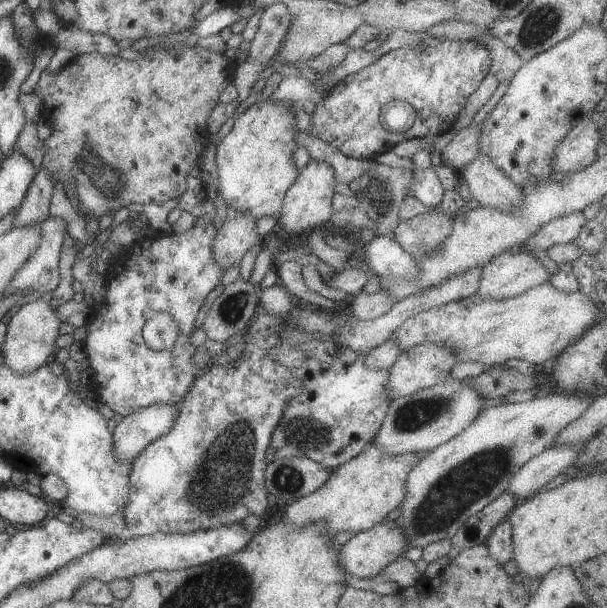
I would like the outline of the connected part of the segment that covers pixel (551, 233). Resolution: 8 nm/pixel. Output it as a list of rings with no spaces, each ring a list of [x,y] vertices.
[[[582,212],[563,215],[541,227],[535,235],[531,235],[524,248],[533,251],[534,254],[534,250],[538,250],[540,253],[548,251],[553,245],[573,242],[581,233],[585,223],[586,219]]]

